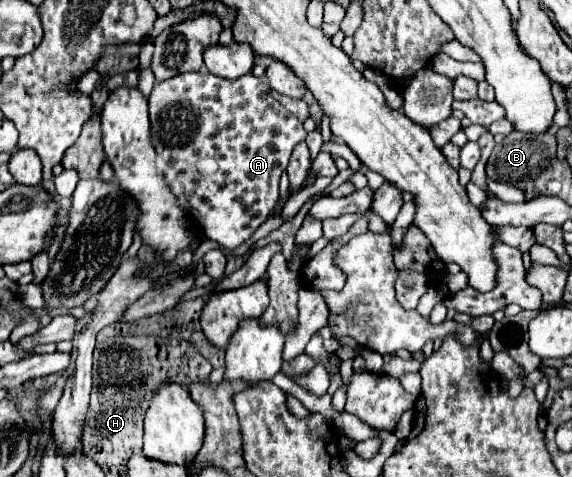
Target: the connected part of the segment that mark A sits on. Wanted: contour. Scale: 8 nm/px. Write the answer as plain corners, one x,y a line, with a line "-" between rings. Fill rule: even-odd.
181,73
155,83
149,95
149,119
165,185
173,195
185,197
185,209
195,225
227,249
239,247
273,213
281,173
293,147
307,137
303,123
251,73
235,81
211,73

